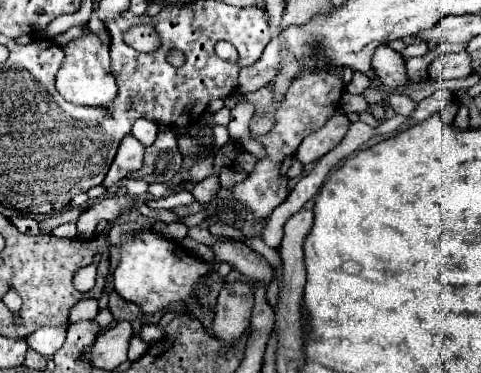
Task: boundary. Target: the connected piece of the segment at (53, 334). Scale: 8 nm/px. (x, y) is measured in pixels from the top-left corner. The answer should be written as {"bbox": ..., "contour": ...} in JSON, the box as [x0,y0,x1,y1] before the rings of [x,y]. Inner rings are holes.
{"bbox":[26,327,66,357],"contour":[[[40,327],[40,331],[34,331],[32,335],[26,337],[26,343],[36,353],[50,357],[64,345],[64,337],[66,337],[66,327]]]}

